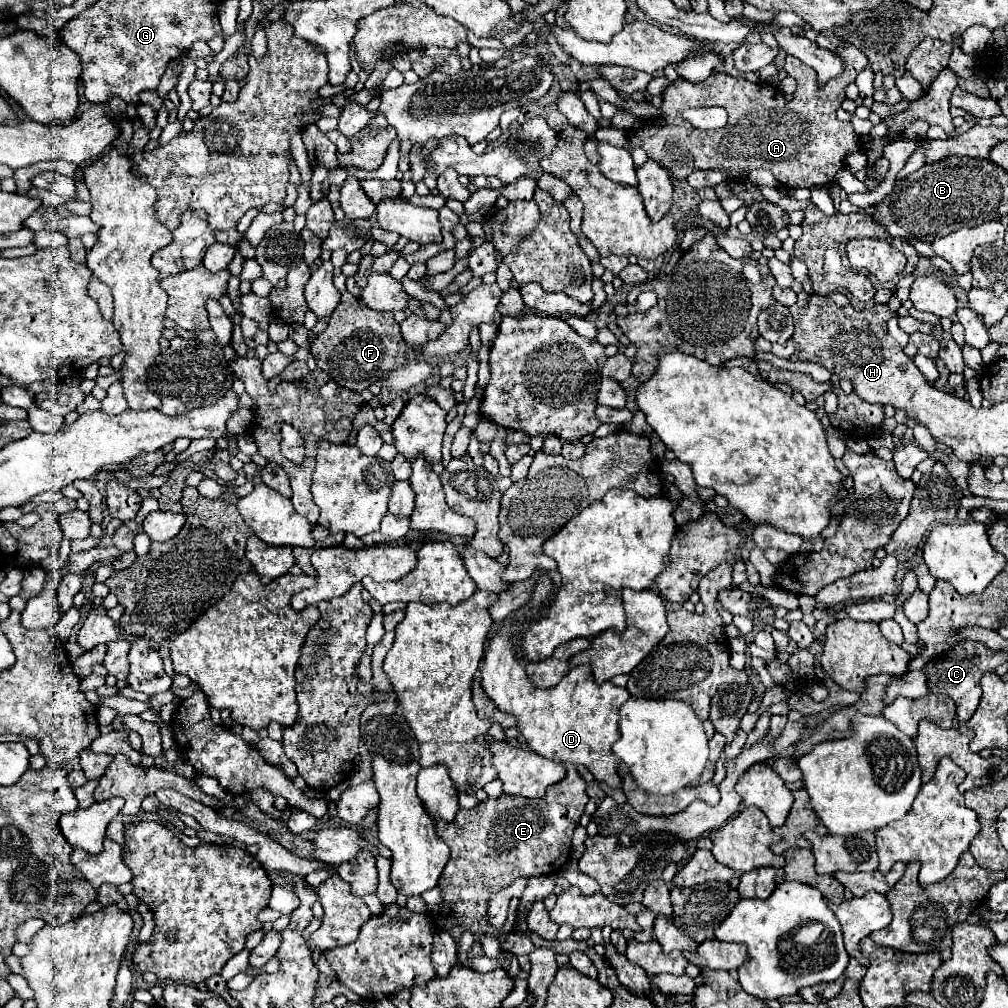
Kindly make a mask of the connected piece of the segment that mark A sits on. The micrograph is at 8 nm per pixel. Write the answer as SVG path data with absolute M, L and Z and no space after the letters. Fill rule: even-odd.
M844 46L834 52L836 56L842 58L842 74L838 78L832 78L826 84L820 84L814 70L806 64L802 64L794 56L786 56L784 69L796 78L798 88L792 96L792 100L786 100L778 90L774 90L770 84L754 84L744 78L732 78L724 72L712 72L704 82L688 82L678 78L674 84L666 88L662 94L662 106L660 106L660 118L654 124L642 124L638 130L628 132L628 144L626 150L642 148L646 150L648 158L652 158L658 166L670 172L670 176L684 180L688 178L694 170L724 170L730 178L742 180L748 178L750 170L766 168L774 174L774 178L788 186L788 188L812 188L812 186L828 186L836 172L842 170L842 160L846 158L848 152L860 150L860 144L856 140L856 134L852 130L850 122L840 122L836 118L836 110L840 108L844 100L844 88L854 82L864 66L868 64L868 58L862 50L856 46ZM700 106L722 106L728 110L728 124L722 130L696 130L690 122L682 120L682 110L686 108L700 108Z

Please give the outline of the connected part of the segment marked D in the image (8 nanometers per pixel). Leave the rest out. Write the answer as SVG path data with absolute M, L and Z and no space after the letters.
M506 626L492 642L490 650L486 652L482 660L482 690L486 696L490 696L500 712L512 714L518 720L518 730L526 738L526 744L530 746L532 752L554 760L554 762L570 762L570 764L584 764L598 782L606 782L612 788L620 788L622 780L618 776L618 758L612 754L612 744L620 738L618 732L618 708L630 698L626 688L618 688L612 682L596 684L590 672L590 666L576 666L570 670L566 678L556 688L534 688L524 672L522 660L516 658L516 652L512 648L514 644L510 642L510 626Z

